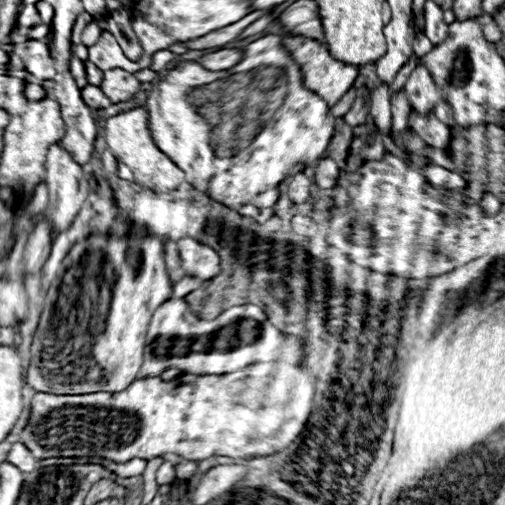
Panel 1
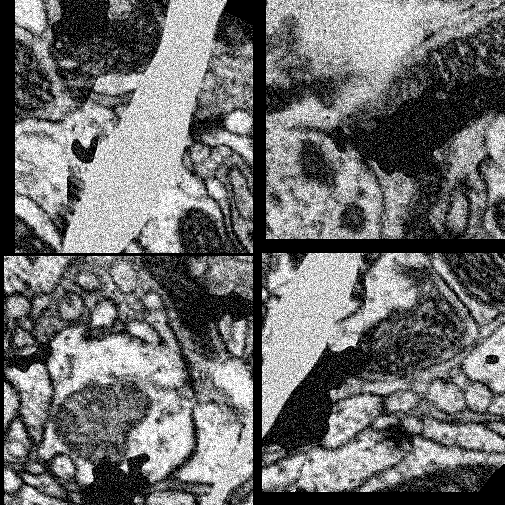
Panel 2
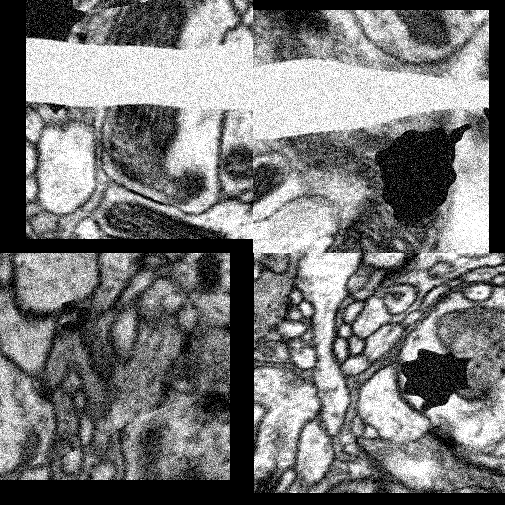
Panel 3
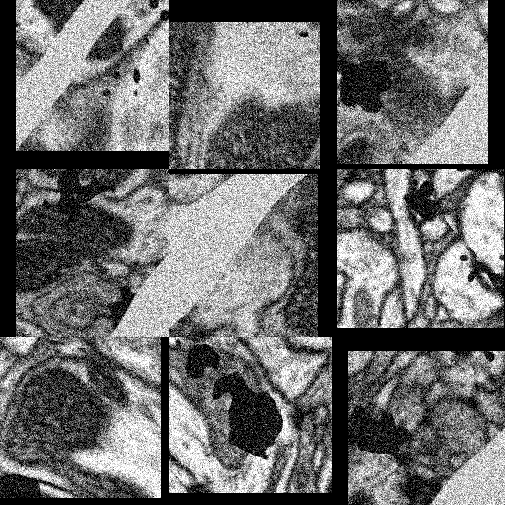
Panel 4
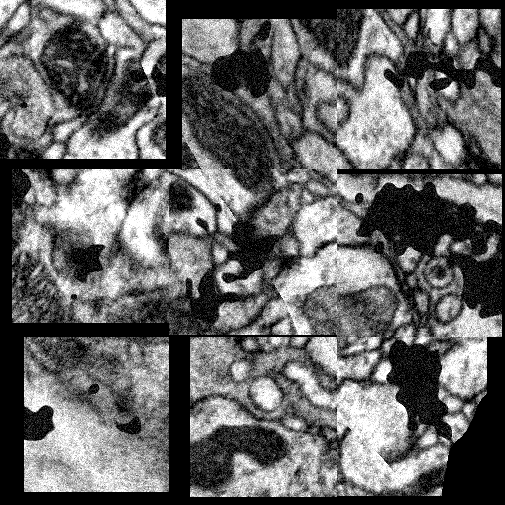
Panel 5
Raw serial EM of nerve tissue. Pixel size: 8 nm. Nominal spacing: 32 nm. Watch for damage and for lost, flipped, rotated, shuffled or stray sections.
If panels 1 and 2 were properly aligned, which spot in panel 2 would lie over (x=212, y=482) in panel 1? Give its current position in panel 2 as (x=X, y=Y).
(x=118, y=84)

